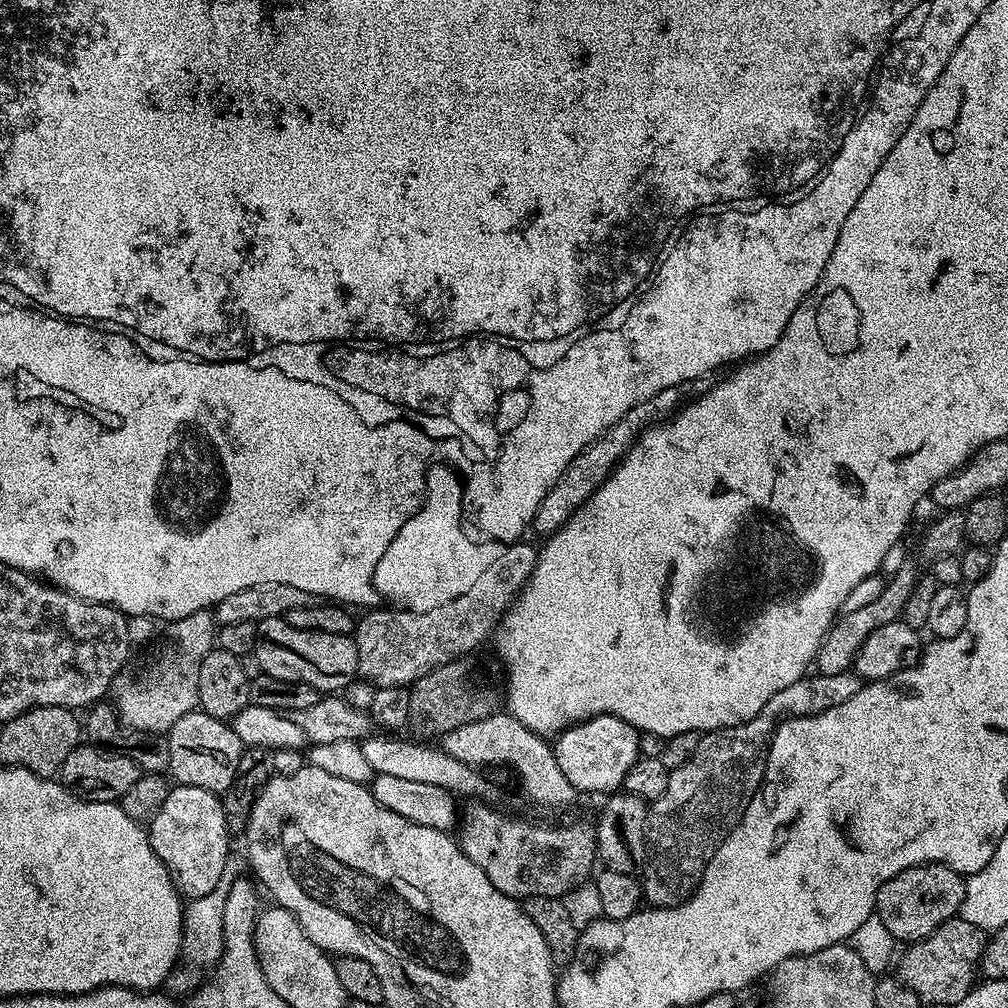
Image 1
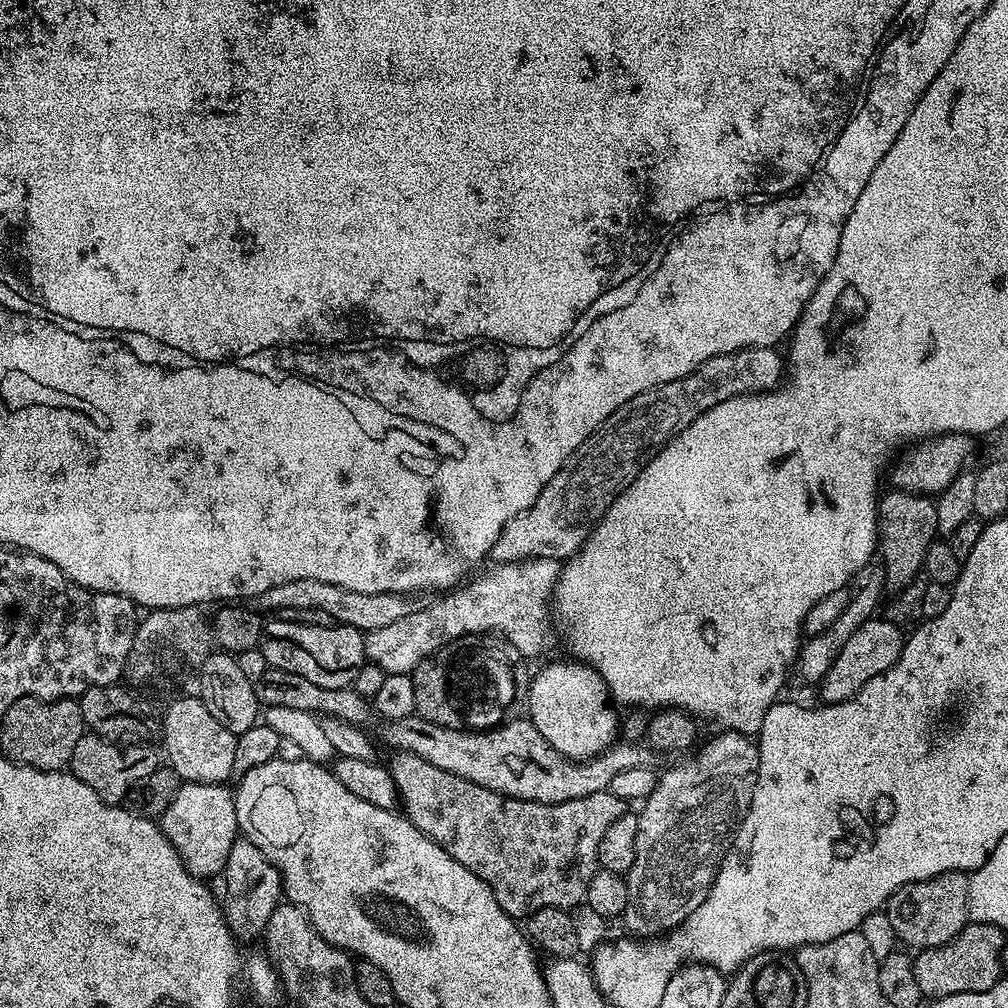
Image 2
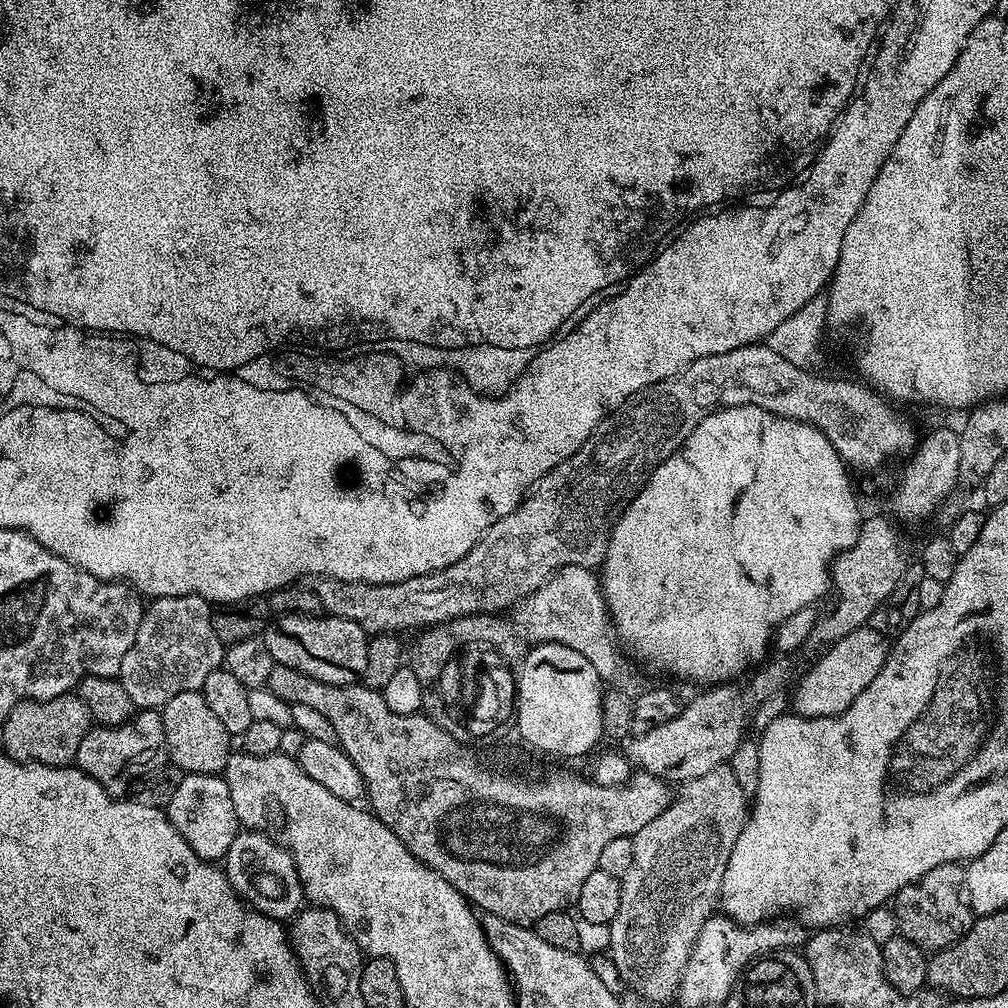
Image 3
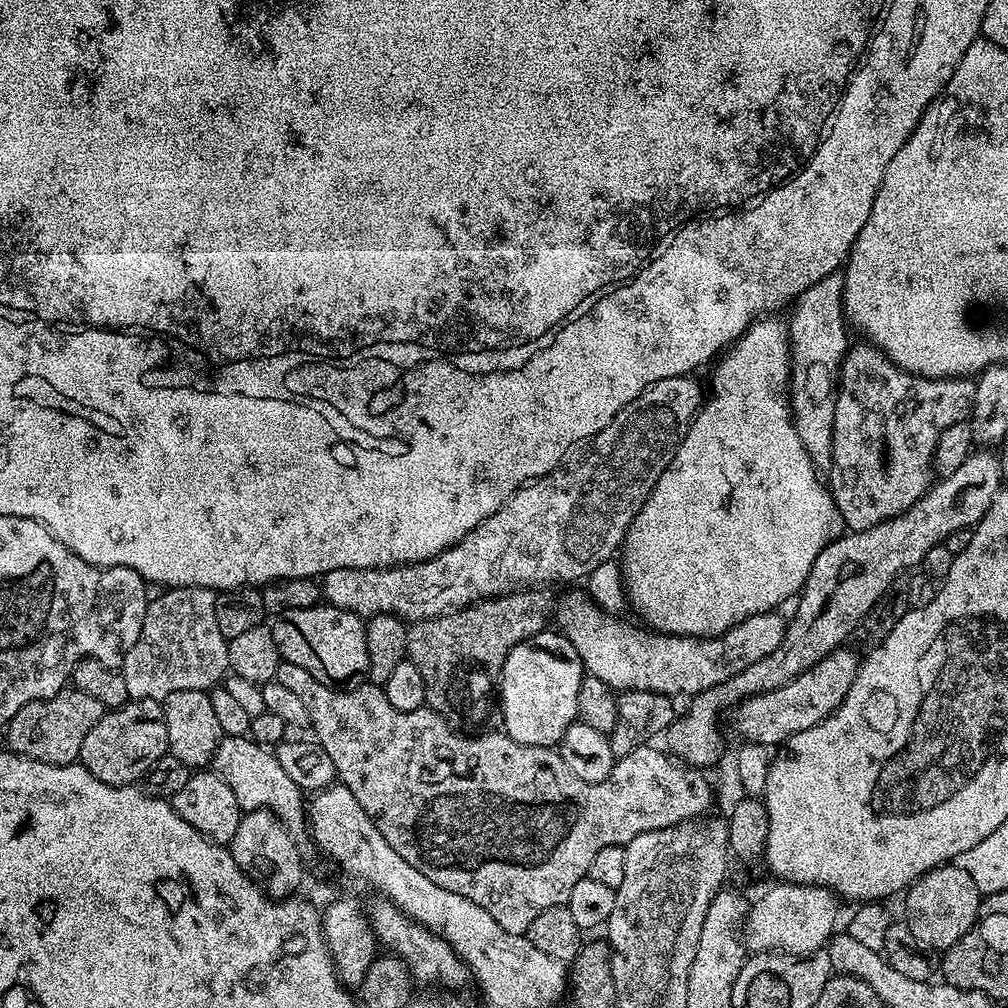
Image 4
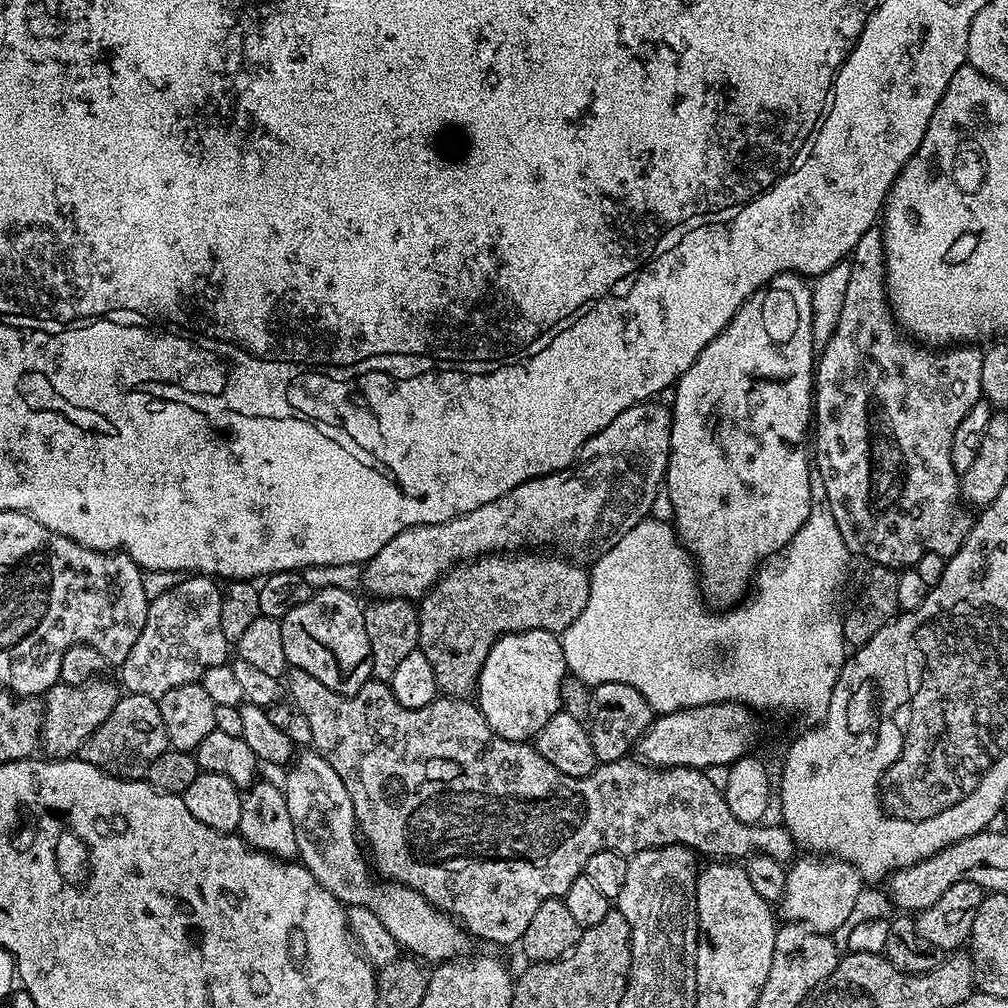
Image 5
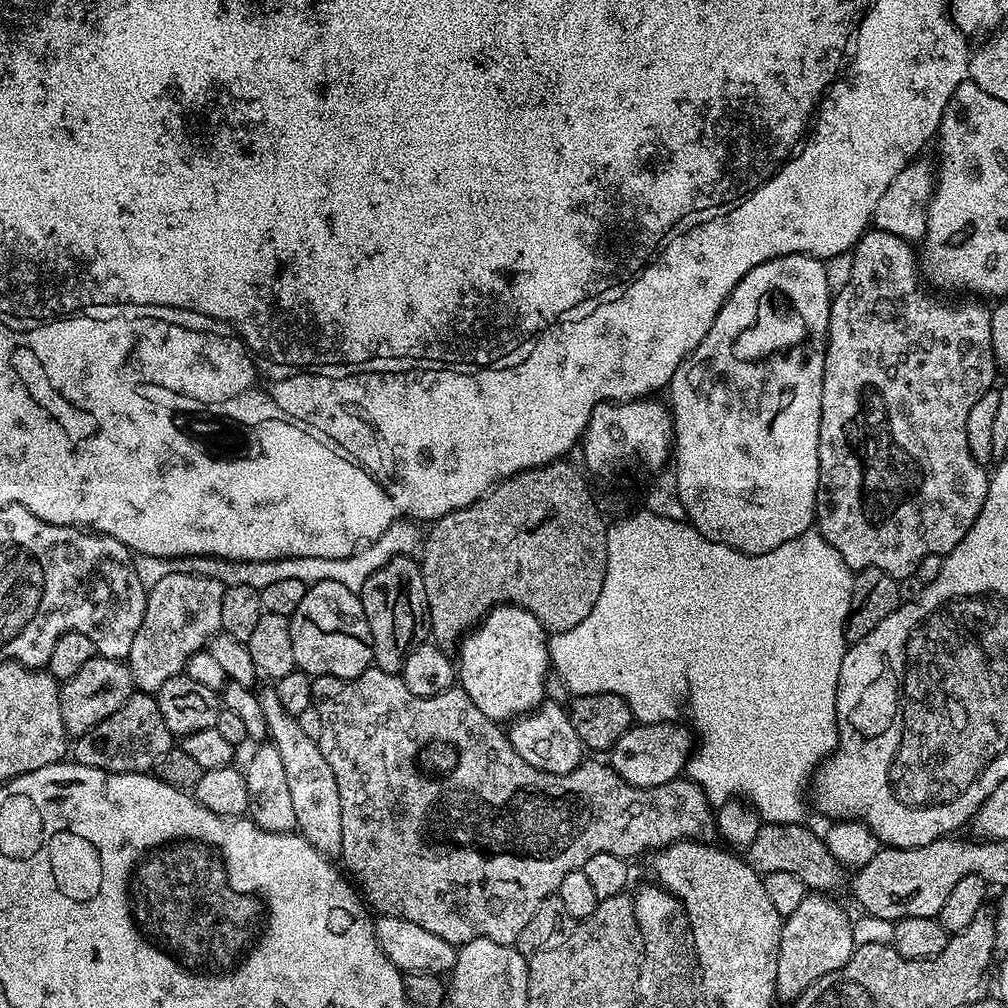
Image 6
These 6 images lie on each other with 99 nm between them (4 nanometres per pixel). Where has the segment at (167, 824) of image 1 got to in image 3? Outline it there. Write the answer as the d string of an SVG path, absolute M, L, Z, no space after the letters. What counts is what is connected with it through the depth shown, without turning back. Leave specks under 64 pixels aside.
M187 773L183 782L178 786L178 790L174 790L174 794L168 799L166 811L168 821L172 823L174 830L178 830L178 834L182 834L186 842L190 842L190 850L194 850L194 854L198 854L198 858L203 860L223 861L224 855L230 850L230 842L234 842L236 833L242 828L240 819L234 814L234 802L230 799L230 786L226 786L223 775L220 774L211 776L210 774Z

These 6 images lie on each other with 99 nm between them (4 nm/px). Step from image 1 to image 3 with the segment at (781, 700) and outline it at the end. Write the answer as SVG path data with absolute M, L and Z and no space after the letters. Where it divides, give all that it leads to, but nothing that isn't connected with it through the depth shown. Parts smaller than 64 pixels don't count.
M723 764L714 770L710 770L710 774L702 774L702 778L685 780L679 785L679 788L680 793L677 796L675 793L671 797L666 810L662 810L662 814L658 814L658 818L654 818L654 822L642 826L642 830L638 830L638 834L632 837L634 862L632 863L632 869L622 878L622 906L618 906L618 914L614 914L611 924L607 925L606 928L608 944L612 947L612 964L616 967L617 974L642 999L649 1000L652 1004L664 1004L667 1000L670 1000L670 1002L676 1000L676 992L680 989L680 983L682 982L682 970L690 958L698 934L704 929L709 918L717 911L720 891L722 890L722 878L726 874L726 866L730 862L734 842L738 842L738 834L742 834L744 822L748 819L750 811L749 797L745 796L742 786L738 786L738 778L734 778L734 770L728 764Z

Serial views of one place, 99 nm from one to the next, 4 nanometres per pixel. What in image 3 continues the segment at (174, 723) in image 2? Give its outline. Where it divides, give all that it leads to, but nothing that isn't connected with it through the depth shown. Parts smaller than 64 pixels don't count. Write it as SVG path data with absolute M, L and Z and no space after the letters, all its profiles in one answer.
M203 691L174 694L174 698L164 704L160 717L166 730L168 759L175 767L185 774L193 772L215 776L223 773L230 755L230 737L214 710L206 706Z

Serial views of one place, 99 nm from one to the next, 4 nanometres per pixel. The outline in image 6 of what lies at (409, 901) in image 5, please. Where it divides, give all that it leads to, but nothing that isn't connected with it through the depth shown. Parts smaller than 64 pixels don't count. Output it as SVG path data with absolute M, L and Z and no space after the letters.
M275 687L259 689L258 695L268 736L282 754L282 767L286 769L286 782L290 789L290 798L294 802L294 818L299 835L325 856L335 857L342 846L342 806L338 782L334 782L334 770L330 770L330 762L322 758L318 741L304 733L295 716L286 714L282 702L278 702Z

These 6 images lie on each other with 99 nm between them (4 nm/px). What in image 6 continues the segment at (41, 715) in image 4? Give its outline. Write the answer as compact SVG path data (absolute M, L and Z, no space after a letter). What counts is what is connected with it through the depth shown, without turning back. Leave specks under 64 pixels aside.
M97 654L93 660L86 662L74 678L63 681L60 685L60 705L62 706L62 722L66 726L69 737L75 738L86 734L86 730L94 730L102 718L110 718L114 710L122 710L124 703L134 694L132 671L124 660L111 660Z

